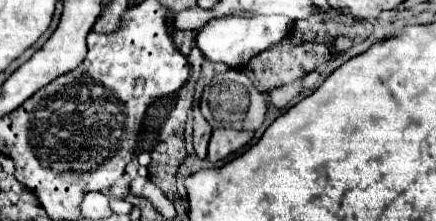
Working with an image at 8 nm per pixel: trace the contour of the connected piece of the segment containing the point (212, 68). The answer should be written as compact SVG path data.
M204 61L204 65L202 65L202 75L200 75L200 79L196 81L196 101L200 99L200 93L202 93L202 87L214 77L214 75L218 75L218 73L224 73L228 69L228 65L222 65L222 63L212 63L212 61Z

